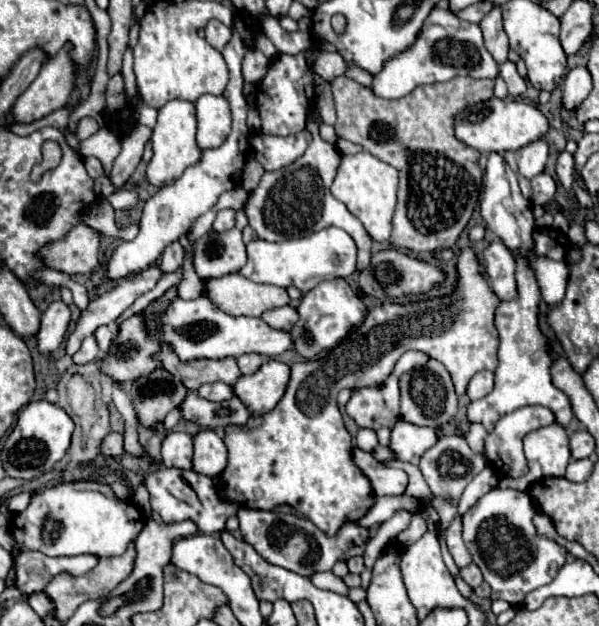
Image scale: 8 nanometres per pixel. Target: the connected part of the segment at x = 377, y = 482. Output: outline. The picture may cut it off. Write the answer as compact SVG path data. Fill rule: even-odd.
M352 449L352 459L360 467L360 471L370 479L374 495L402 495L408 483L408 475L402 469L386 467L372 453Z

